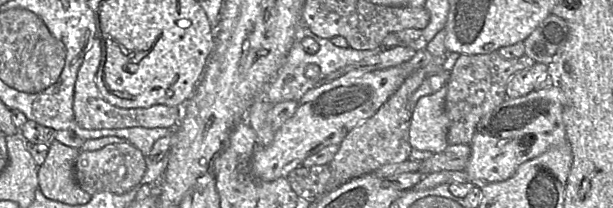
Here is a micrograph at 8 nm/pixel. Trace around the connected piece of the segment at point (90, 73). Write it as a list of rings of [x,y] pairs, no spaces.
[[[97,36],[78,70],[74,88],[73,113],[77,124],[84,129],[120,129],[129,127],[174,129],[182,116],[182,108],[166,105],[153,105],[148,108],[121,108],[110,104],[96,85],[96,73],[101,60],[101,42]]]

